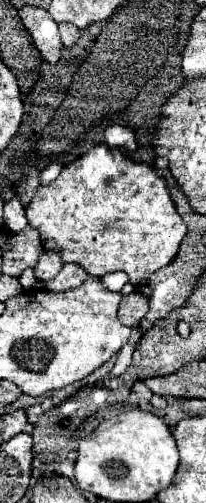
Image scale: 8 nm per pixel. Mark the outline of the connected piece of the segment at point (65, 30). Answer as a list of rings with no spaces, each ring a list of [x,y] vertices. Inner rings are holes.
[[[62,22],[60,24],[60,36],[62,36],[62,44],[64,46],[72,46],[76,40],[78,40],[78,28],[70,22]]]

